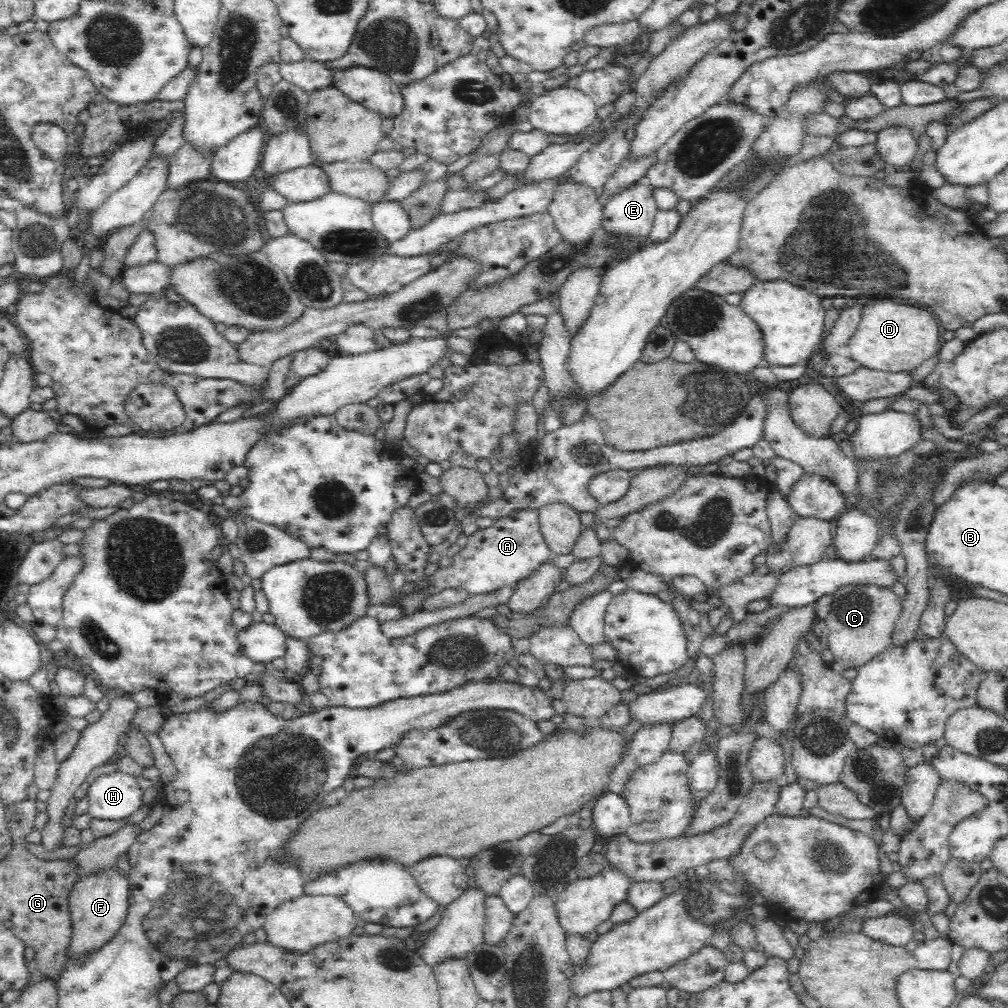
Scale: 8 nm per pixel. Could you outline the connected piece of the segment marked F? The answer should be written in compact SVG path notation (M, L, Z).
M116 865L100 868L98 872L84 874L70 895L70 910L73 920L73 935L69 951L88 952L104 944L124 924L130 904L130 874Z

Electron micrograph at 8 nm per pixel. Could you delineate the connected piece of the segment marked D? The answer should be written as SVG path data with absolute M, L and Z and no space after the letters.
M873 297L868 299L861 312L861 320L848 340L850 358L862 367L884 372L912 371L922 362L939 355L942 342L942 325L937 317L922 307L905 301Z

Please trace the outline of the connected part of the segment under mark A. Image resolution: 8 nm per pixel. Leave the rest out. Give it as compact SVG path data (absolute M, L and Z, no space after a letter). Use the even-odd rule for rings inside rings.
M524 508L494 519L490 527L467 536L464 548L457 548L449 567L440 567L429 578L428 594L405 591L397 601L405 612L414 612L424 598L444 589L466 589L470 595L486 594L510 585L535 572L553 550L546 542L539 523L539 509Z

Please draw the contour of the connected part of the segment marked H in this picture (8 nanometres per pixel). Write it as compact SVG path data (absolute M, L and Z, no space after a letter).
M119 770L102 774L87 789L87 813L92 819L125 819L141 807L142 793L134 775Z

